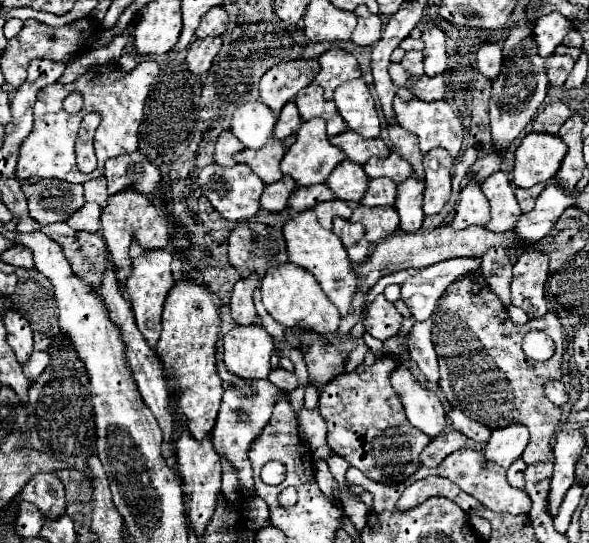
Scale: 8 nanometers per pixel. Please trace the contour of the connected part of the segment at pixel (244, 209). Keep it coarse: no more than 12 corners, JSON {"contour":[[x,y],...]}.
{"contour":[[203,167],[199,181],[229,221],[253,217],[265,183],[247,167]]}

